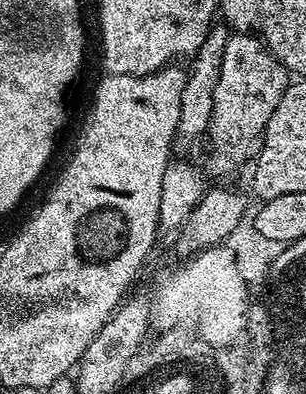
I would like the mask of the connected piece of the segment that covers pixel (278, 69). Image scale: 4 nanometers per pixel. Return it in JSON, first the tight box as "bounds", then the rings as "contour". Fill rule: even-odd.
{"bounds":[210,33,288,175],"contour":[[[249,33],[231,34],[228,45],[224,45],[224,61],[220,61],[220,81],[216,81],[216,93],[210,118],[210,171],[214,175],[230,175],[249,161],[254,161],[261,149],[262,136],[268,125],[269,117],[280,104],[288,84],[286,66],[266,48],[261,39]]]}

